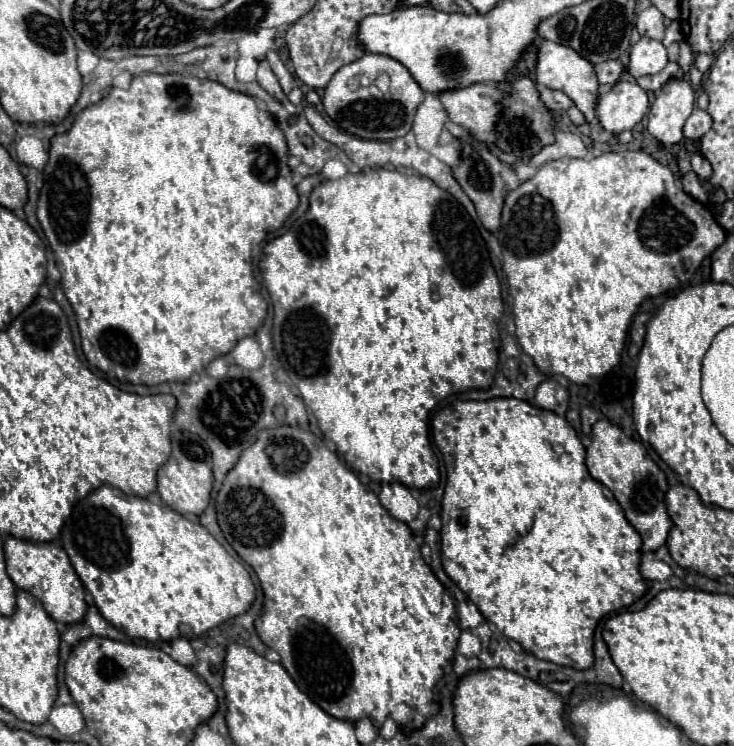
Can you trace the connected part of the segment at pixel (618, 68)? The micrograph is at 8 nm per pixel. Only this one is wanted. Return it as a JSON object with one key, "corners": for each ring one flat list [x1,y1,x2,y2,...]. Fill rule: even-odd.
{"corners":[[616,60,616,62,596,64,596,66,594,66,594,72,596,72,596,78,598,78,600,84,616,84,618,78,622,76,624,68,622,68,622,64]]}

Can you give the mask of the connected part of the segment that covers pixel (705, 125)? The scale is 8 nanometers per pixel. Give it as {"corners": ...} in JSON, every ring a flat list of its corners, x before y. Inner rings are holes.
{"corners":[[696,108,696,110,688,116,688,120,686,120,686,124,684,124,684,136,686,136,686,138,692,138,692,140,698,140,704,132,710,130,710,126,712,126,710,114]]}

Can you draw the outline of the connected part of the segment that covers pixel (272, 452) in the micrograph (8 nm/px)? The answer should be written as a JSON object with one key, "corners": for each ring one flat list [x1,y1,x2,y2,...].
{"corners":[[294,426,262,430,260,438,256,438,256,442,248,450,244,450,240,462,228,472,216,498,216,512,218,512,218,524,226,540,232,544,238,556,252,566,252,570,260,578,260,586,264,590,264,614,256,620,258,636,268,648,280,654,282,666,288,670,296,686,312,702,316,702,326,714,338,720,346,720,350,724,362,718,370,718,372,724,380,728,386,718,392,718,400,730,404,730,406,720,414,720,414,728,422,728,424,722,440,710,440,704,434,700,432,690,438,684,438,680,442,680,444,668,452,662,456,652,454,648,462,632,458,626,456,604,446,594,444,586,438,582,430,566,424,562,420,554,420,546,416,544,408,524,390,516,388,510,380,504,378,496,366,484,362,484,356,478,356,474,348,466,344,466,338,454,334,454,318,436]]}

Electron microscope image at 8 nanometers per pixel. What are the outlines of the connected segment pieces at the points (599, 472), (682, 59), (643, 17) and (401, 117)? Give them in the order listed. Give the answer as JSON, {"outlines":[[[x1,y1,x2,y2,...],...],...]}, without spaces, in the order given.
{"outlines":[[[598,420,592,424,592,442,586,448,586,466,592,478,612,490,614,498,626,514,626,520,642,536,642,552,654,552,656,548,664,546,672,528,672,520,666,512,664,502,664,492,668,492,668,480,666,474,658,468,658,464,648,456,644,444,628,438,610,420]],[[681,41,680,46,678,64,683,73,686,74,689,72,691,66,693,65,695,57,694,55,691,55,694,53,692,52,691,48,688,47,690,46,688,42]],[[648,6,646,10,642,10,636,18,636,28,640,32,640,36,646,36,646,38,656,38,656,40,662,40,664,38,664,16,658,8,654,6]],[[364,54,360,60,342,66,328,82,322,102,326,114,348,134,366,140,392,140,410,132,416,108,424,100,424,90,412,74,394,58]]]}

